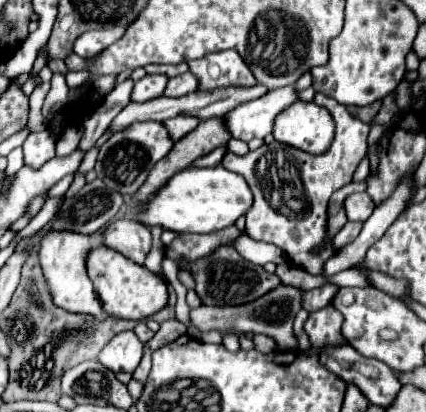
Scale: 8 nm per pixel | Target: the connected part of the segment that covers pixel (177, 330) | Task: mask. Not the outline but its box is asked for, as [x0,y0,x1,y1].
[148,319,186,351]

